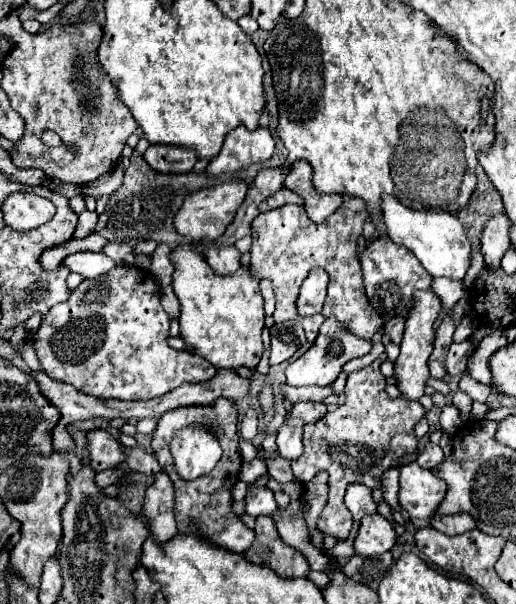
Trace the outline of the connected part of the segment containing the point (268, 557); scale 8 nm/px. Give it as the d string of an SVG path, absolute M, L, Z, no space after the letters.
M258 516L254 530L256 530L256 540L244 552L244 556L250 562L270 566L284 578L298 578L309 573L311 569L306 558L298 550L286 546L280 540L276 524L270 516Z

